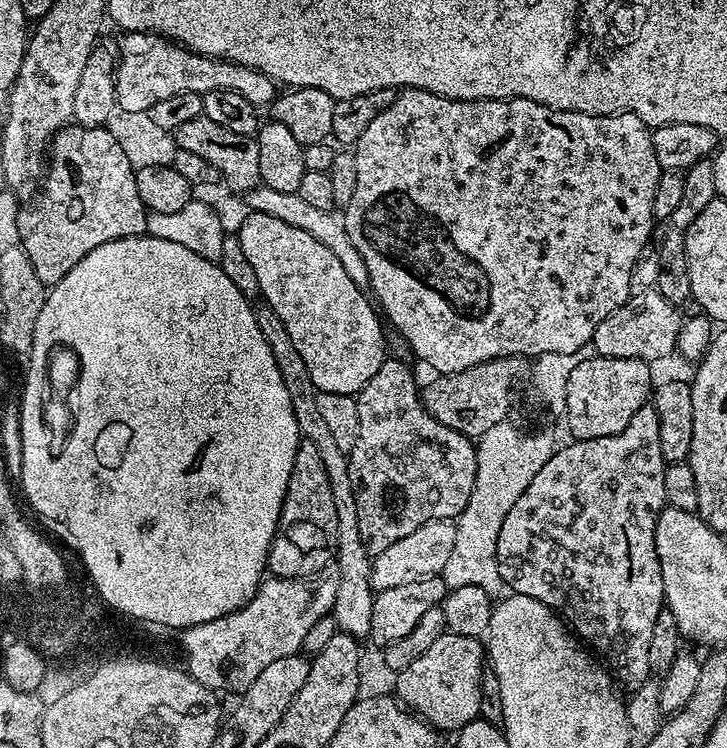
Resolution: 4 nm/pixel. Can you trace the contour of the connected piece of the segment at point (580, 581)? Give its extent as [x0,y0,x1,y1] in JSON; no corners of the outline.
[497,406,666,690]

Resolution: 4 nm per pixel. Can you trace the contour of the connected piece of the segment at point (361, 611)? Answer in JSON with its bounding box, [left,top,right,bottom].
[256,306,376,637]

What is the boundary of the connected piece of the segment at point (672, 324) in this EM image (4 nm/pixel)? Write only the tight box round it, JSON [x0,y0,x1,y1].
[592,290,682,362]

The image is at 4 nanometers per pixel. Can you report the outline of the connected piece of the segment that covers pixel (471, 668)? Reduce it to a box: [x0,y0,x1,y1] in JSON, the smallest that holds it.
[394,631,486,730]

